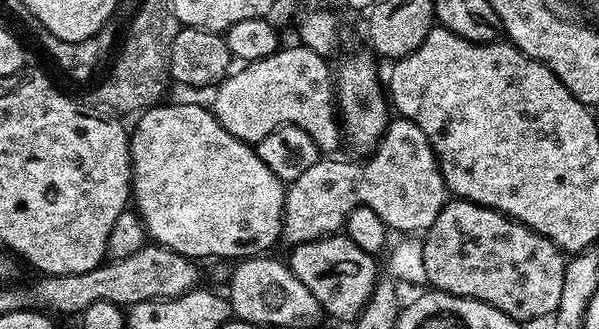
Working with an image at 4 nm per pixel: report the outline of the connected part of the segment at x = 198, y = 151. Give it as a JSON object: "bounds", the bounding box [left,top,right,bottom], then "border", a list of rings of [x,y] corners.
{"bounds":[129,102,286,260],"border":[[[181,102],[178,106],[165,105],[150,106],[138,117],[141,119],[138,120],[137,127],[132,127],[129,143],[129,150],[133,154],[131,202],[145,226],[146,235],[156,245],[166,246],[194,260],[202,260],[201,258],[233,258],[232,260],[240,260],[261,256],[272,251],[269,249],[281,238],[281,221],[285,215],[286,183],[277,178],[275,172],[271,172],[271,168],[267,168],[267,164],[263,164],[263,160],[259,160],[256,149],[250,143],[240,142],[235,136],[231,136],[231,132],[227,132],[227,128],[223,128],[219,124],[219,120],[213,114],[212,109],[205,107],[204,110],[203,107],[196,106],[193,102]]]}

